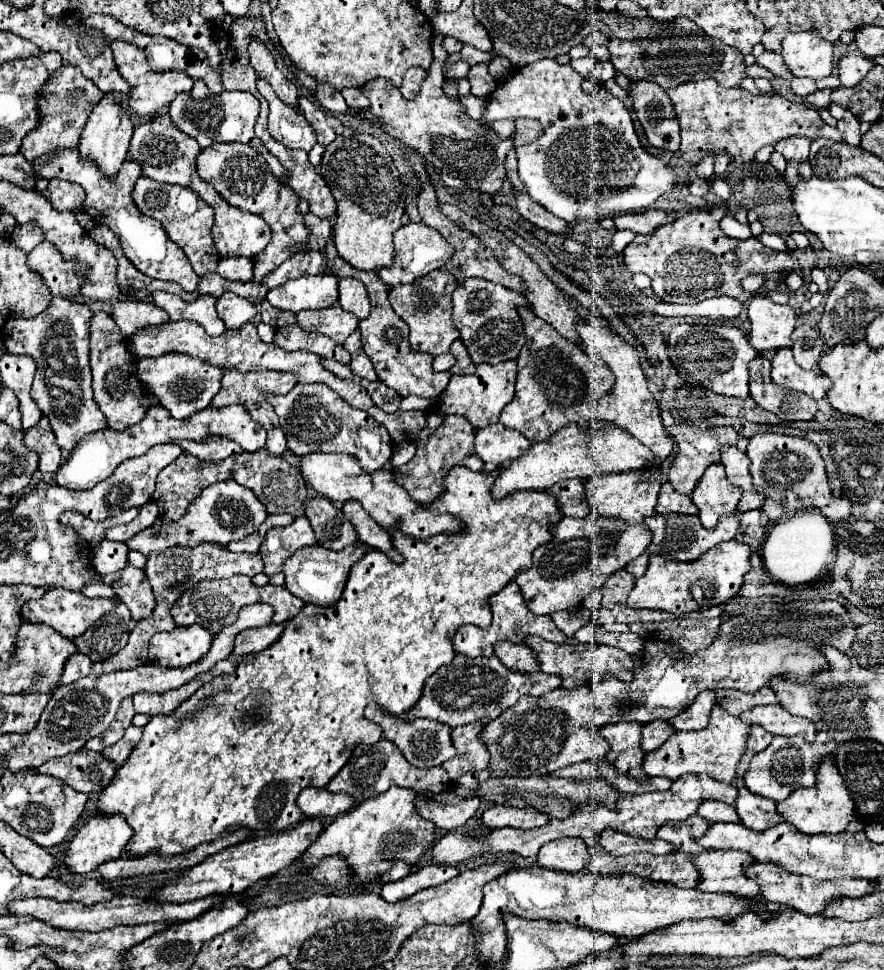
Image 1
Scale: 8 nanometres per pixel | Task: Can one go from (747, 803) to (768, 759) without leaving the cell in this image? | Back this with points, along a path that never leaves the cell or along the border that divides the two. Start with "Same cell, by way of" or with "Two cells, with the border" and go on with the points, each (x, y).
Two cells, with the border (741, 782), (745, 784), (745, 786), (752, 793), (755, 793), (760, 797), (767, 797), (768, 799), (771, 799), (772, 801), (776, 802)

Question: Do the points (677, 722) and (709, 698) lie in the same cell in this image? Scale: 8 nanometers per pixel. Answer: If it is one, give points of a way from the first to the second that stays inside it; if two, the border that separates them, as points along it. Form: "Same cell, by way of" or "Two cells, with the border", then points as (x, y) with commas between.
Same cell, by way of (688, 725), (701, 715)

